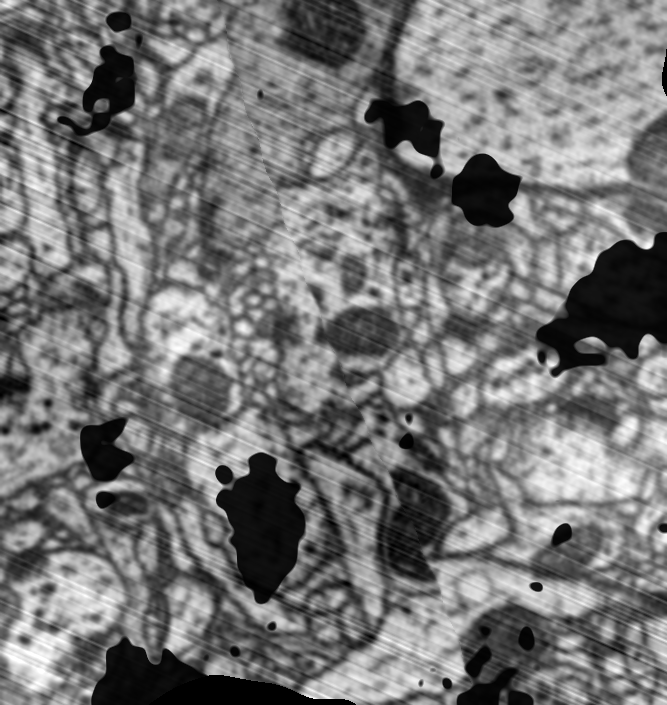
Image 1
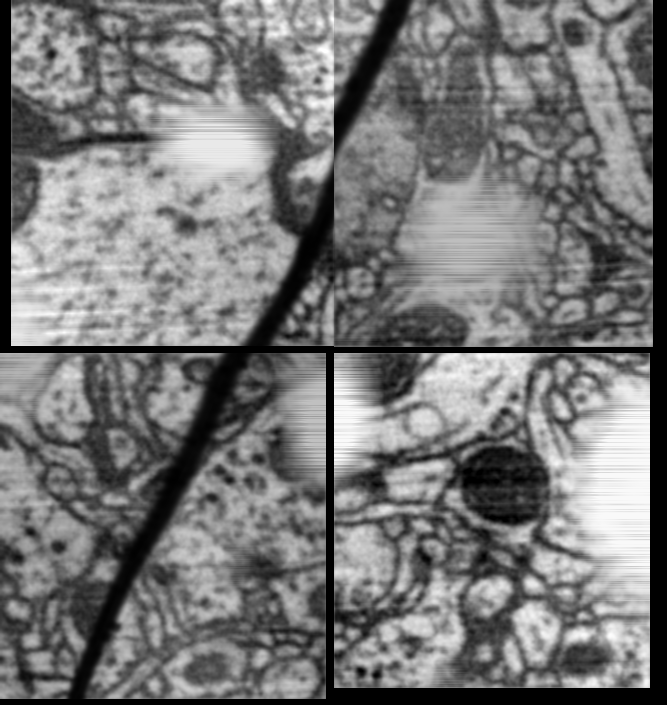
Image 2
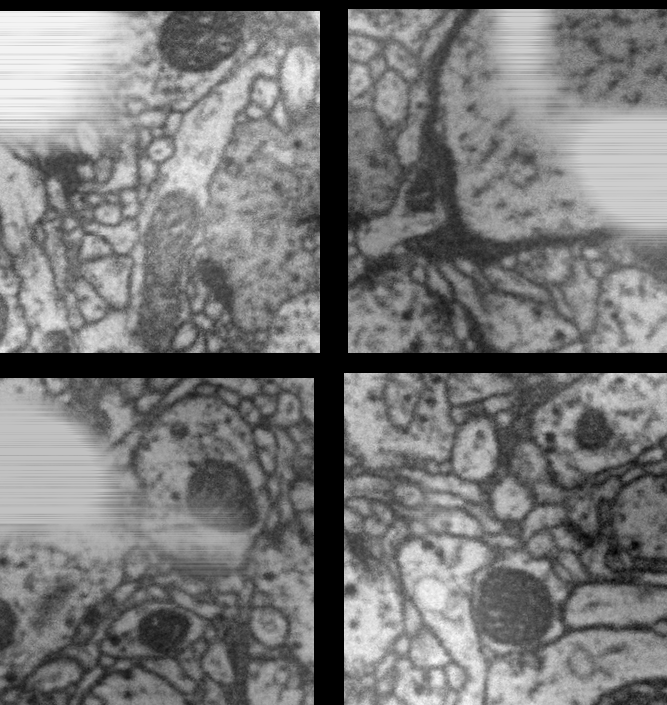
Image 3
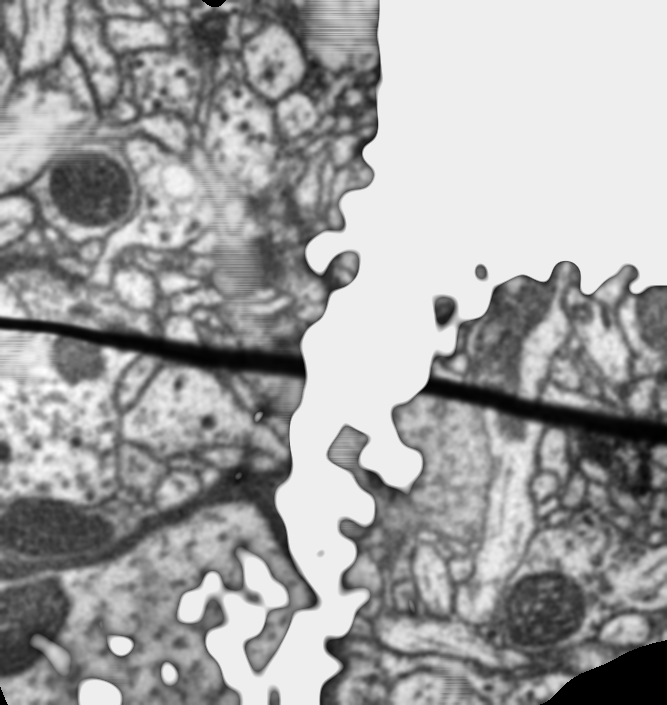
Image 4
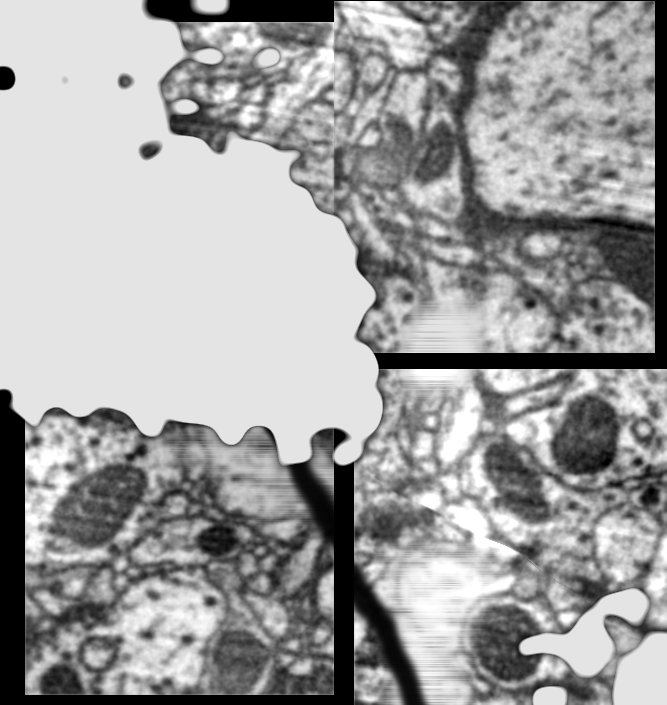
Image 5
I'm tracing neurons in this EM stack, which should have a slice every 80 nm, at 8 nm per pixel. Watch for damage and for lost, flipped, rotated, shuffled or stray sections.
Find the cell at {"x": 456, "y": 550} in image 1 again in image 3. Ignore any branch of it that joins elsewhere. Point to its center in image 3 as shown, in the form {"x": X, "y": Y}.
{"x": 623, "y": 605}

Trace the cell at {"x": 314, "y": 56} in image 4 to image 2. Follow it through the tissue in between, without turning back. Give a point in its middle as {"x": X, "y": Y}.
{"x": 122, "y": 450}

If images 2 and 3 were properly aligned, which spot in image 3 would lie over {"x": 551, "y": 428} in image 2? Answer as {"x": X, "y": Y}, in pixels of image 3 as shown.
{"x": 460, "y": 659}

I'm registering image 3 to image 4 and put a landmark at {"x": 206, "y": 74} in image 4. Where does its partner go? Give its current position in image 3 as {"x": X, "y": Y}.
{"x": 377, "y": 684}

